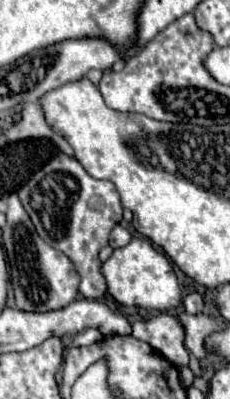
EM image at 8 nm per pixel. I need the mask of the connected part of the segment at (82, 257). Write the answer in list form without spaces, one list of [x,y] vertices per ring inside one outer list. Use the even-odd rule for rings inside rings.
[[[58,151],[52,161],[30,177],[30,181],[18,191],[18,197],[38,235],[74,263],[80,273],[80,293],[86,299],[102,299],[106,283],[100,273],[98,251],[108,245],[110,231],[122,221],[122,205],[114,183],[94,179],[76,157],[68,157],[64,151]]]

